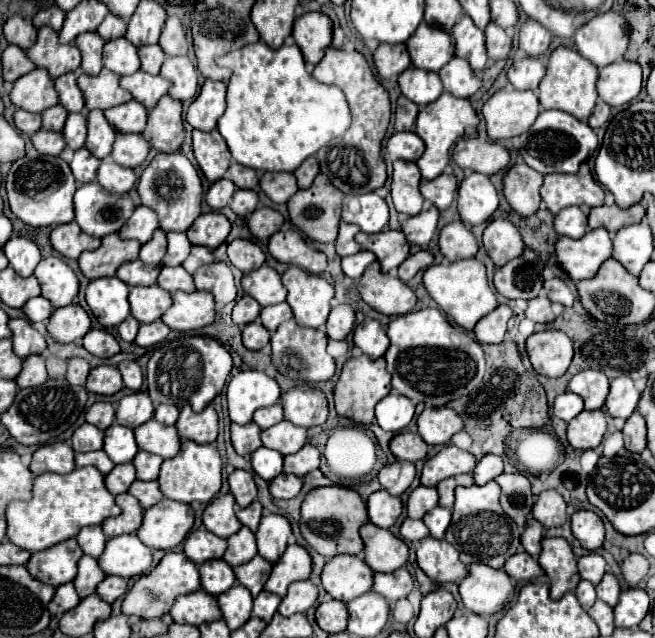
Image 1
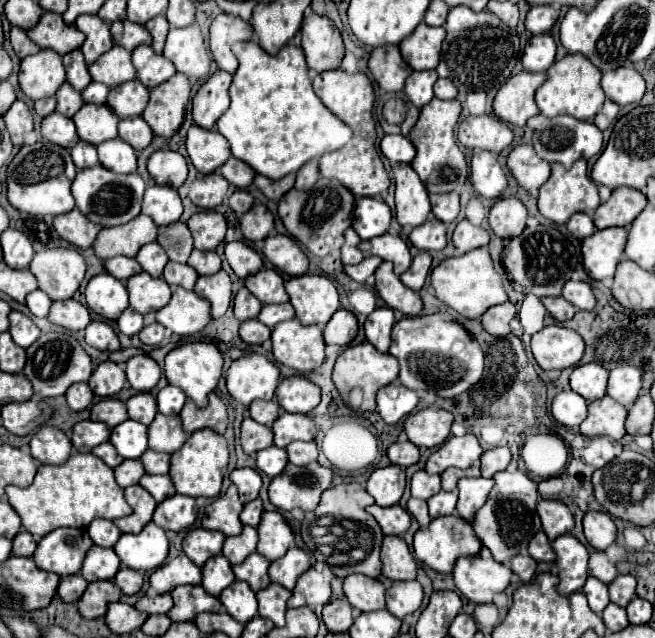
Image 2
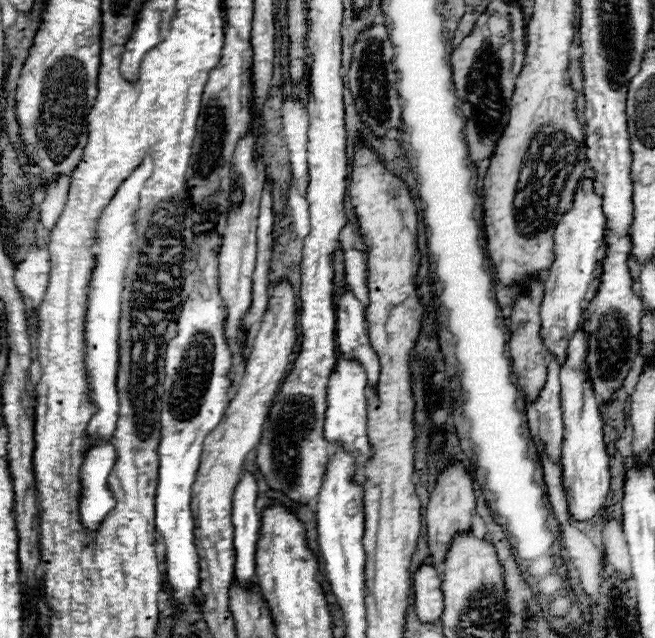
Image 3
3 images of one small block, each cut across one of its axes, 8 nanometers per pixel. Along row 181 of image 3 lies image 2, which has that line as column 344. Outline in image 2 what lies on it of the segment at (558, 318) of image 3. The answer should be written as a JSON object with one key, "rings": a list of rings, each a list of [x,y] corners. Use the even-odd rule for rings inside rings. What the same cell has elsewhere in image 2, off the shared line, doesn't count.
{"rings":[[[352,574],[350,578],[344,578],[344,594],[356,610],[370,612],[384,608],[386,588],[380,580],[362,574]]]}

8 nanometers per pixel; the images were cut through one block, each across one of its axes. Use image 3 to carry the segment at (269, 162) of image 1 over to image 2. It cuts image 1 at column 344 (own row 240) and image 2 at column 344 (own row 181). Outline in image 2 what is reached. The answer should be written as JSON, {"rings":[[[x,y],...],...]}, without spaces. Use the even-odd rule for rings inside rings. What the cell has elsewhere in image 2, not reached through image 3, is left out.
{"rings":[[[254,40],[232,46],[240,66],[230,86],[230,108],[216,122],[228,140],[232,156],[272,180],[298,172],[308,160],[336,152],[350,142],[350,128],[338,120],[314,94],[304,52],[284,46],[276,56],[266,54]]]}

